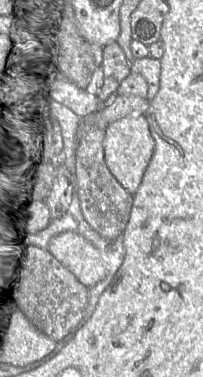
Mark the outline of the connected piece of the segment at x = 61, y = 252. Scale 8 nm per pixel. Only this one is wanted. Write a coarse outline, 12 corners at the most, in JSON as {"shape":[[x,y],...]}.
{"shape":[[74,232],[47,246],[87,288],[106,275],[100,252]]}

